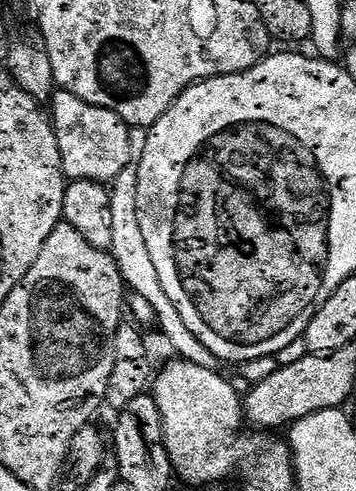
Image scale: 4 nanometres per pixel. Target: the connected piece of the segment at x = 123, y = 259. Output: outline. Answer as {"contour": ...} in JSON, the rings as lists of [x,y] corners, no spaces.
{"contour":[[[132,126],[130,128],[130,159],[121,175],[115,177],[110,188],[110,207],[112,208],[113,243],[110,254],[118,264],[124,284],[134,293],[144,296],[153,307],[156,324],[161,327],[170,347],[183,359],[186,364],[205,367],[207,370],[218,372],[221,362],[212,352],[185,326],[184,320],[177,313],[176,307],[169,302],[169,297],[161,287],[157,277],[157,269],[149,256],[149,249],[142,238],[140,223],[137,220],[137,175],[139,174],[138,161],[144,157],[145,143],[148,142],[148,130]]]}

